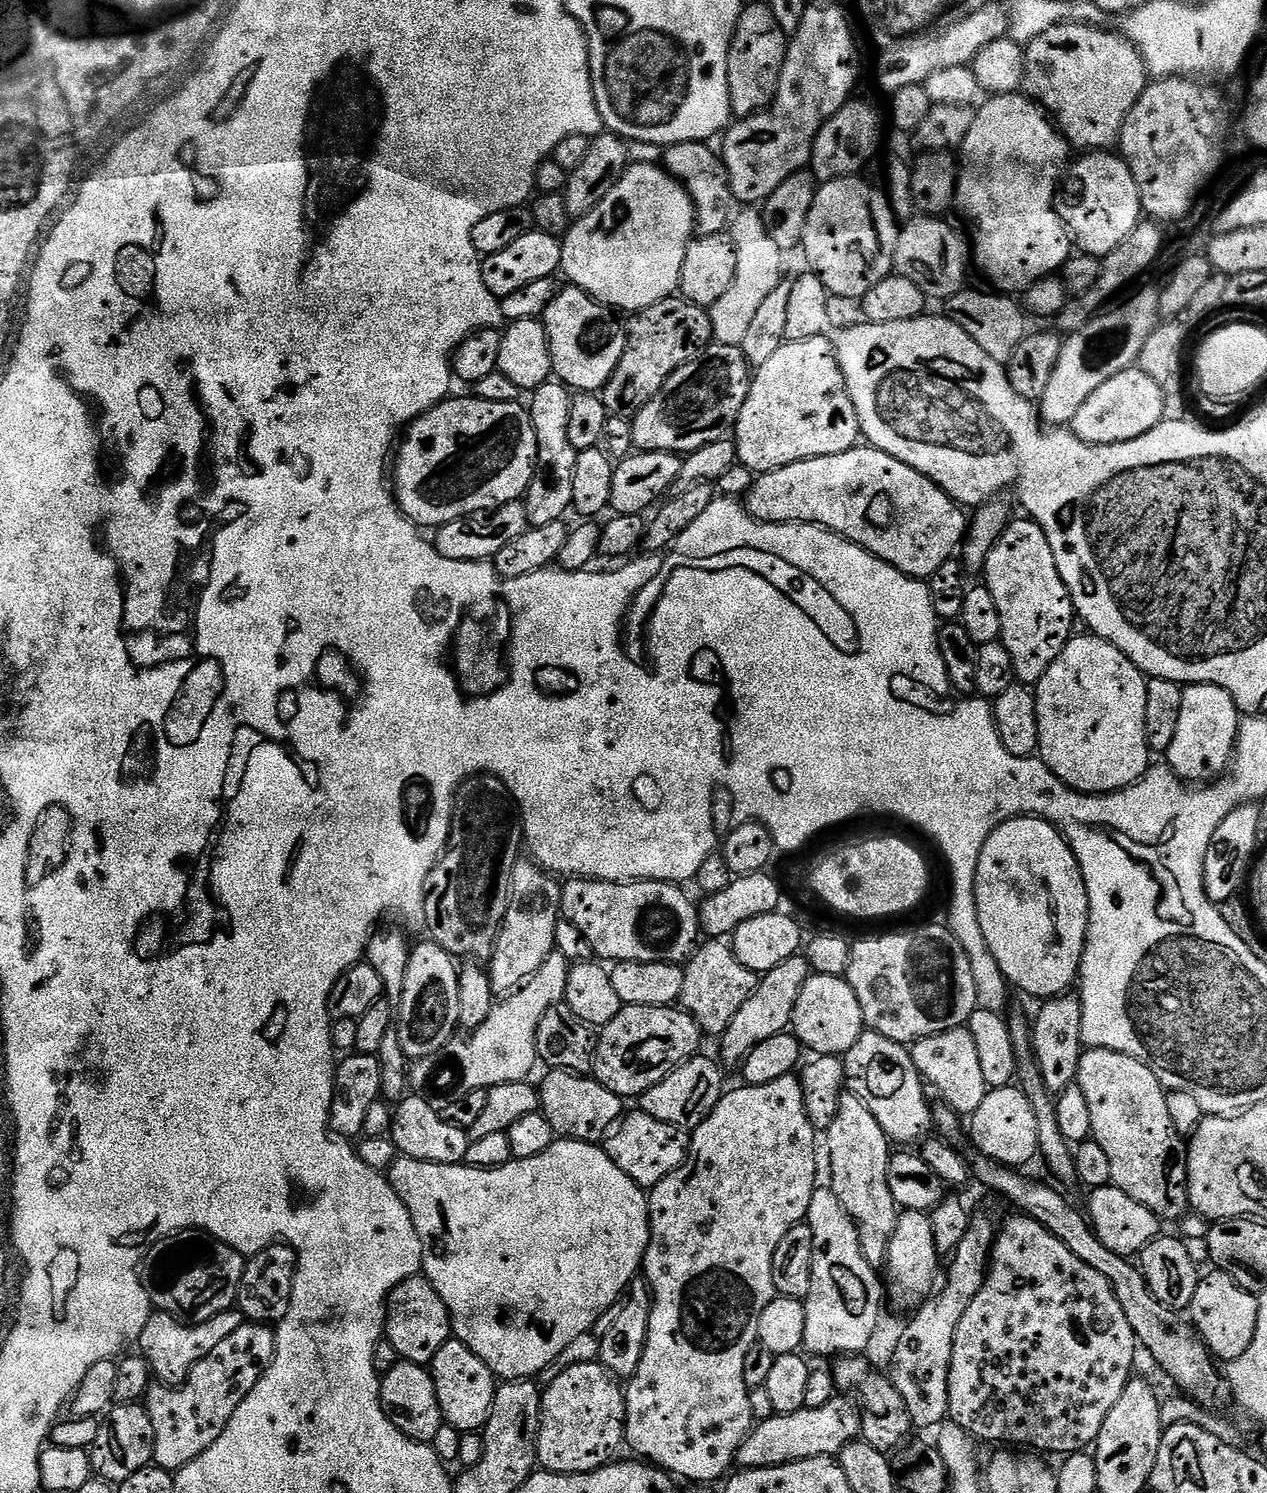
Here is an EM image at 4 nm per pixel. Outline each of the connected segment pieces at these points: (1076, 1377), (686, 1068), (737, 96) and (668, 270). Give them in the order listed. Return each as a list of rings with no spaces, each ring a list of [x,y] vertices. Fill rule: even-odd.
[[[1016,1214],[1013,1220],[1008,1220],[997,1231],[996,1243],[992,1246],[992,1255],[988,1265],[988,1274],[984,1277],[984,1285],[982,1290],[978,1290],[978,1294],[974,1294],[974,1302],[970,1302],[966,1314],[962,1314],[962,1318],[958,1322],[958,1330],[954,1330],[954,1350],[950,1354],[950,1406],[948,1414],[951,1423],[956,1424],[962,1430],[966,1430],[969,1436],[977,1441],[989,1440],[990,1443],[996,1444],[992,1446],[1023,1446],[1028,1450],[1035,1450],[1040,1454],[1048,1454],[1044,1452],[1060,1452],[1059,1454],[1067,1454],[1069,1452],[1082,1452],[1091,1449],[1096,1443],[1098,1434],[1102,1430],[1102,1422],[1106,1422],[1106,1414],[1110,1414],[1110,1410],[1114,1410],[1114,1402],[1118,1402],[1118,1398],[1122,1398],[1122,1390],[1126,1390],[1129,1380],[1133,1379],[1132,1363],[1136,1360],[1136,1352],[1138,1353],[1138,1341],[1134,1330],[1130,1326],[1130,1322],[1126,1322],[1126,1314],[1122,1310],[1122,1306],[1118,1302],[1118,1298],[1114,1294],[1114,1290],[1110,1286],[1110,1282],[1106,1278],[1102,1278],[1102,1274],[1098,1274],[1098,1270],[1094,1270],[1086,1262],[1082,1262],[1082,1258],[1078,1258],[1078,1254],[1070,1254],[1070,1250],[1058,1238],[1054,1238],[1054,1234],[1050,1234],[1050,1230],[1046,1230],[1036,1220],[1029,1220],[1023,1214]]]
[[[697,1054],[685,1064],[679,1064],[658,1086],[650,1086],[638,1097],[639,1111],[650,1114],[650,1118],[658,1118],[658,1122],[666,1122],[670,1126],[678,1126],[691,1130],[706,1122],[706,1118],[718,1106],[721,1096],[726,1091],[724,1085],[725,1069],[719,1063],[707,1060],[704,1054]]]
[[[752,4],[741,11],[736,33],[732,35],[732,44],[728,47],[728,103],[733,117],[753,115],[776,99],[788,42],[789,37],[780,28],[771,7]]]
[[[629,163],[605,196],[565,231],[560,244],[559,271],[568,279],[565,281],[573,288],[582,289],[604,307],[621,313],[640,312],[669,299],[679,289],[684,249],[694,236],[695,212],[691,199],[680,182],[658,168],[652,164]]]

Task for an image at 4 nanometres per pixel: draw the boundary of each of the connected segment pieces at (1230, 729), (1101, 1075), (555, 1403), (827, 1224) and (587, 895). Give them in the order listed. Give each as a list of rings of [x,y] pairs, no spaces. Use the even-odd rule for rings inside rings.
[[[1189,684],[1182,694],[1178,731],[1166,753],[1167,767],[1185,782],[1215,782],[1229,771],[1240,734],[1242,713],[1222,686]]]
[[[1088,1048],[1080,1056],[1076,1075],[1077,1086],[1086,1094],[1090,1106],[1091,1139],[1098,1142],[1110,1158],[1112,1184],[1121,1188],[1134,1202],[1142,1202],[1161,1222],[1180,1220],[1189,1215],[1188,1202],[1188,1161],[1186,1159],[1186,1140],[1174,1130],[1170,1122],[1170,1109],[1166,1107],[1168,1092],[1158,1078],[1138,1058],[1105,1048]]]
[[[595,1362],[570,1366],[543,1389],[540,1397],[540,1433],[536,1458],[546,1472],[577,1476],[603,1468],[625,1443],[625,1389],[604,1365]]]
[[[817,1187],[806,1223],[814,1234],[814,1274],[810,1294],[803,1299],[806,1310],[803,1351],[831,1358],[863,1353],[863,1348],[871,1342],[880,1324],[880,1307],[884,1300],[886,1304],[886,1288],[881,1273],[866,1262],[856,1224],[846,1214],[831,1187]]]
[[[583,878],[565,879],[562,885],[560,915],[563,923],[577,928],[578,936],[590,942],[593,957],[604,962],[662,962],[666,966],[678,963],[677,885],[667,880],[636,880],[632,884],[615,884]]]

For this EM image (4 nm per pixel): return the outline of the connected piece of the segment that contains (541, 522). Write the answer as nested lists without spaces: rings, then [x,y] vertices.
[[[549,382],[531,393],[532,401],[527,401],[528,416],[534,426],[534,438],[538,440],[536,469],[522,503],[531,527],[541,528],[549,522],[558,522],[567,517],[572,508],[574,492],[574,466],[577,450],[571,445],[568,435],[570,410],[573,397],[569,389],[559,382]]]

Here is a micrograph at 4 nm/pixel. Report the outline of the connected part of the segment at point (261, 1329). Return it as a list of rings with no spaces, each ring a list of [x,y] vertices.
[[[245,1322],[218,1345],[214,1354],[202,1358],[202,1362],[194,1366],[192,1375],[183,1386],[170,1388],[166,1384],[153,1383],[148,1389],[146,1407],[150,1420],[154,1422],[155,1467],[175,1474],[210,1450],[210,1446],[222,1438],[222,1430],[226,1430],[230,1418],[234,1418],[234,1410],[238,1410],[246,1394],[254,1390],[275,1353],[275,1331],[267,1324]]]

